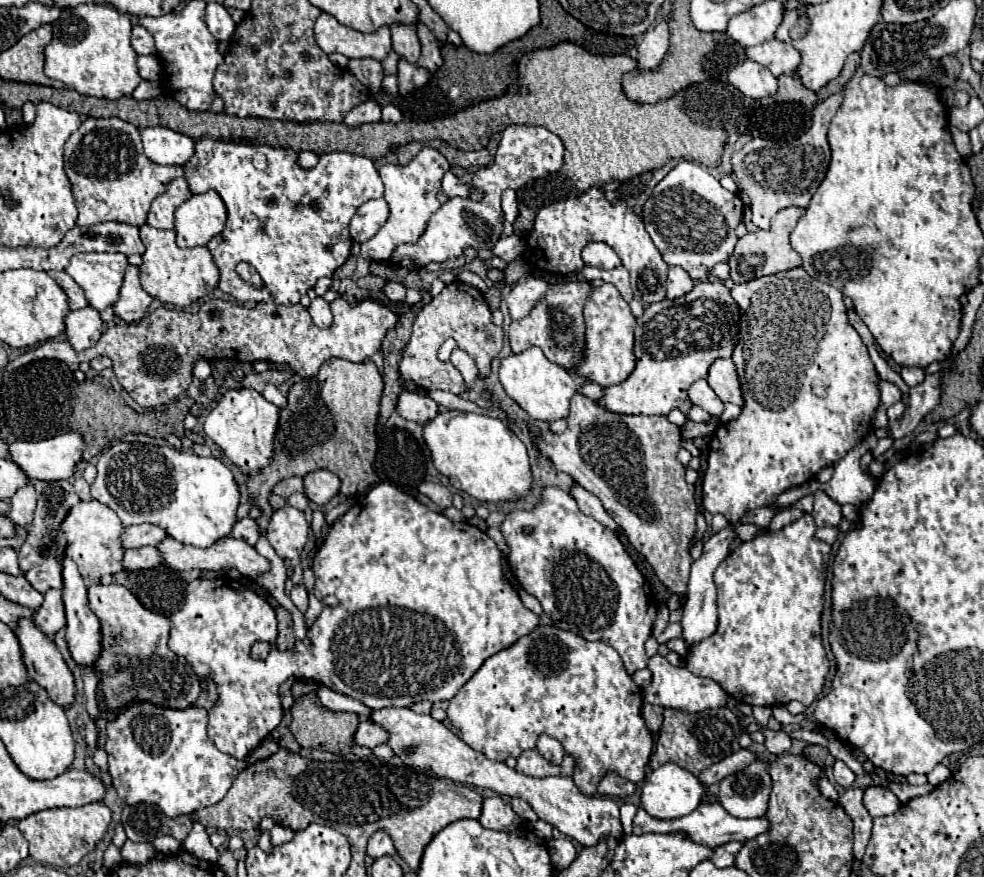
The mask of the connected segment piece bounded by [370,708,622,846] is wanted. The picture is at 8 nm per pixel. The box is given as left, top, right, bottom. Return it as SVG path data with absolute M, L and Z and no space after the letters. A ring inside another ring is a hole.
M382 708L370 716L372 722L380 724L390 732L388 746L394 750L402 762L416 770L430 770L440 778L448 778L452 782L460 782L466 786L478 786L494 790L502 796L522 798L526 800L532 810L538 814L540 820L552 824L562 834L574 838L582 846L598 844L602 836L622 836L622 824L618 814L618 804L612 798L600 796L586 796L582 794L572 778L568 776L548 776L548 778L532 778L526 774L516 772L514 768L506 766L504 762L496 762L486 758L482 752L472 750L466 742L462 742L450 728L442 722L434 720L430 714L416 714L410 708Z

